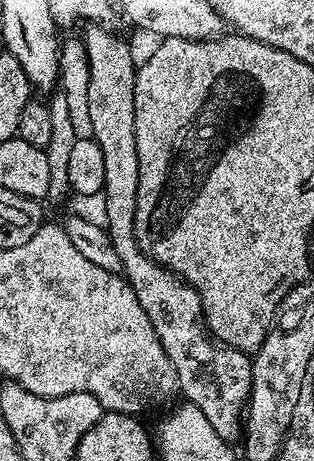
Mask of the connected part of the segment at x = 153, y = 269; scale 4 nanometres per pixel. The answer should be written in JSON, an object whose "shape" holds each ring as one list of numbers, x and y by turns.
{"shape":[[91,27,87,35,83,37,85,52,90,67,90,85,87,91,87,105,90,109,91,124,94,127,93,139,99,143,105,160,105,221,109,241,117,253,120,272,123,274,130,287,135,291,142,307,148,311,151,323,157,332,157,338,163,343,171,363,175,367,177,387,186,402,195,404,203,412,209,414,209,421,215,427,215,431,222,435,242,424,243,410,246,408,249,395,253,391,253,363,250,354,241,353,237,349,228,348,218,343,211,336,201,312,201,297,194,289,177,278,176,275,166,269,157,261,147,256,137,245,133,238,133,220,135,219,135,203,139,191,139,157,135,151,135,91,136,62,133,61,130,47,117,36,103,31,101,27]]}

